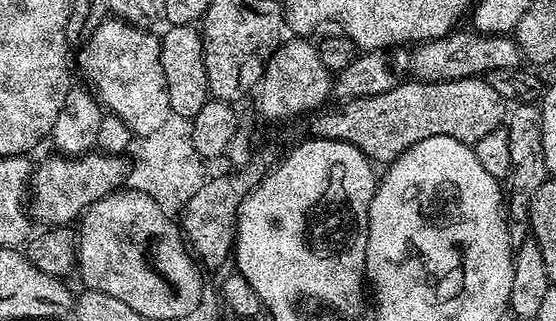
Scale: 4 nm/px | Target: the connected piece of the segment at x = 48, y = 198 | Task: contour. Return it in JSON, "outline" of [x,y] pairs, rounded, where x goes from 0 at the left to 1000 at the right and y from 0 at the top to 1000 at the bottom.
{"outline":[[[167,470],[144,492],[94,483],[86,502],[68,508],[54,567],[54,601],[61,607],[58,651],[54,626],[56,673],[86,707],[131,698],[160,645],[207,598],[218,579],[214,573],[228,561],[230,514],[223,498],[216,483]]]}

